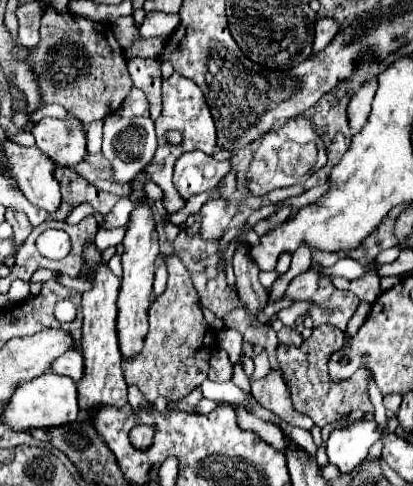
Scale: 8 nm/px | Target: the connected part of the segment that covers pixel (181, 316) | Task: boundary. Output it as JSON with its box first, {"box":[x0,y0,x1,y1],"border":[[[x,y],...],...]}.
{"box":[123,253,215,401],"border":[[[161,253],[159,259],[167,265],[167,289],[149,307],[149,335],[141,355],[131,361],[123,361],[123,375],[127,385],[137,385],[149,401],[159,397],[183,399],[191,391],[189,387],[199,387],[201,381],[207,379],[207,359],[215,345],[215,335],[197,307],[199,297],[183,261],[175,253]]]}

